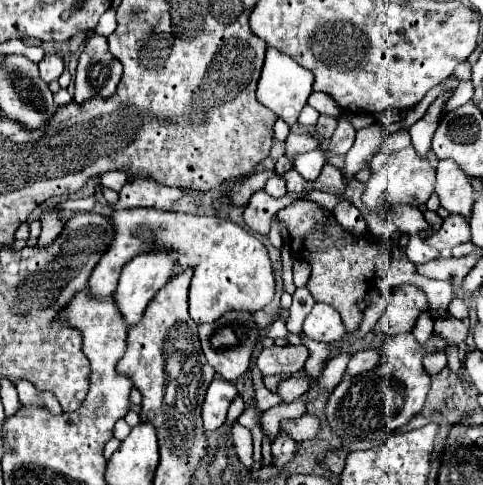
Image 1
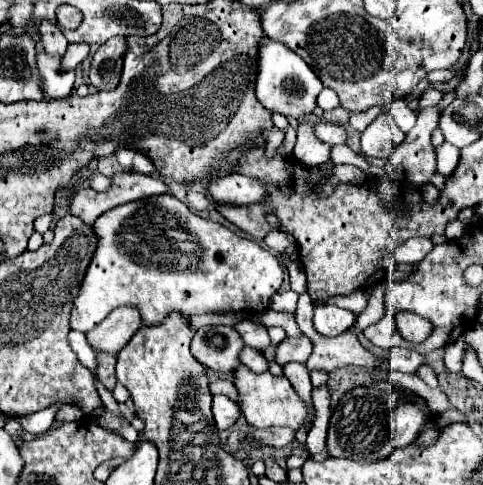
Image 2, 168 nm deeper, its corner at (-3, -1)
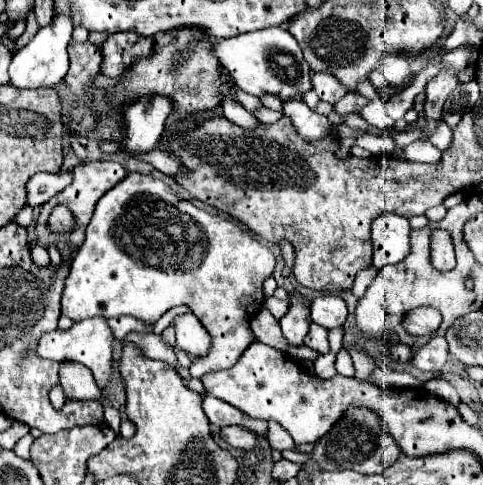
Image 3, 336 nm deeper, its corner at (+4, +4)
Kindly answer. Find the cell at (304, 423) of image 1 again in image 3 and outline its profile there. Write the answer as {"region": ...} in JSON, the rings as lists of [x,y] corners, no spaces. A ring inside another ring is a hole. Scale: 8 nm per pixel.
{"region":[[[229,425],[229,427],[223,427],[221,429],[221,437],[235,449],[241,449],[241,451],[251,451],[257,447],[259,443],[259,435],[241,427],[241,425]]]}

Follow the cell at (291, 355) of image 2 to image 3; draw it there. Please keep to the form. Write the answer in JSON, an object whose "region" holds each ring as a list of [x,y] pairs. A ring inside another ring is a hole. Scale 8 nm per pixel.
{"region":[[[291,299],[291,307],[289,307],[287,315],[279,323],[281,323],[281,331],[283,331],[283,337],[287,339],[287,343],[301,347],[303,339],[309,331],[309,311],[303,305],[299,305],[295,299]]]}

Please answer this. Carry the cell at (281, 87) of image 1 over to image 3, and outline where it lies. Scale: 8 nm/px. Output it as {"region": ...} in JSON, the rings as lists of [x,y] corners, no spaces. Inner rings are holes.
{"region":[[[267,27],[261,31],[251,31],[245,35],[221,39],[215,45],[215,53],[227,73],[233,77],[233,83],[255,97],[275,95],[281,101],[301,99],[303,93],[311,91],[309,65],[303,59],[301,47],[293,35],[283,27]]]}

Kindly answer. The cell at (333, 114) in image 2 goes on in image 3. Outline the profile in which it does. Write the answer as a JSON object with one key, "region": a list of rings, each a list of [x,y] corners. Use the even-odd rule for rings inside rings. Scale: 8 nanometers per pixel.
{"region":[[[347,93],[343,99],[339,99],[339,101],[333,105],[333,109],[335,109],[335,113],[339,113],[339,115],[361,113],[361,109],[363,109],[367,103],[369,103],[367,97],[359,95],[359,93]]]}

